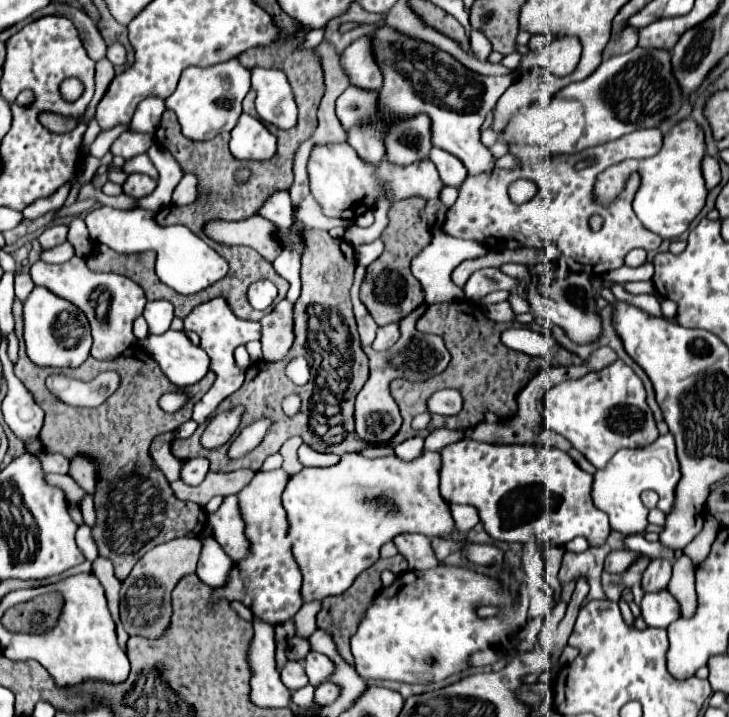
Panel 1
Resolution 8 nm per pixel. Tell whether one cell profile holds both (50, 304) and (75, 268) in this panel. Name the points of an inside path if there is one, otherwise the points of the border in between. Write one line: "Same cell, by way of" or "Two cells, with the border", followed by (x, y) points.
Two cells, with the border (36, 285), (47, 288), (55, 296), (59, 295), (59, 298), (71, 302), (73, 306), (81, 310), (88, 318), (90, 327), (92, 327), (92, 340)

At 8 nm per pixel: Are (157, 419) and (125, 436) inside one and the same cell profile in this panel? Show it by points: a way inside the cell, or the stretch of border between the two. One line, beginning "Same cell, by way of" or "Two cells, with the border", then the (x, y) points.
Same cell, by way of (142, 426)

